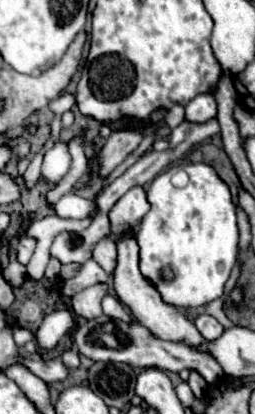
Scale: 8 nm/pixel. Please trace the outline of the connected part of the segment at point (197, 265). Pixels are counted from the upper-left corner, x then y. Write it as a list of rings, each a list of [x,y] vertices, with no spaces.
[[[185,163],[157,175],[147,189],[147,199],[151,203],[151,209],[141,219],[137,229],[141,273],[153,283],[161,297],[175,307],[201,307],[211,303],[213,299],[219,299],[225,291],[225,283],[239,253],[239,228],[229,187],[209,165]]]

